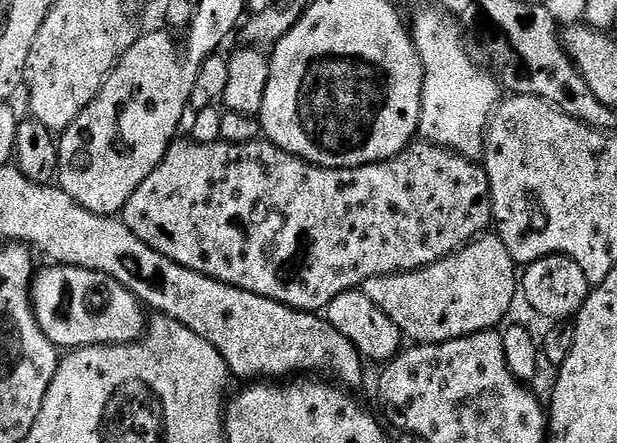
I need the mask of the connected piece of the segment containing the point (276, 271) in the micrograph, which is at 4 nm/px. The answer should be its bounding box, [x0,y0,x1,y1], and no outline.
[121,139,494,314]

